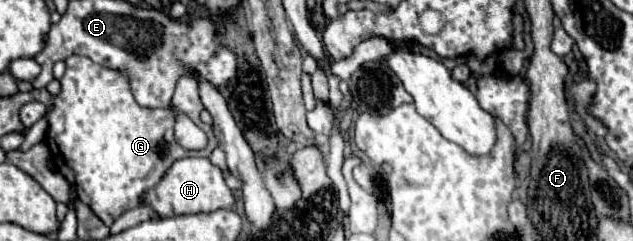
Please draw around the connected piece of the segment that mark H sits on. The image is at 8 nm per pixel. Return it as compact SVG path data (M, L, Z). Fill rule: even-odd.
M185 157L175 161L161 181L143 193L141 205L149 205L157 217L179 217L179 215L197 215L197 213L213 213L217 209L231 209L235 205L233 191L227 187L221 169L215 167L209 159L203 157Z

